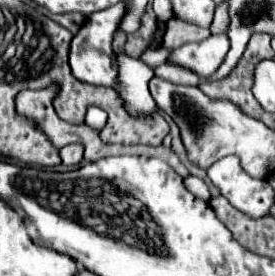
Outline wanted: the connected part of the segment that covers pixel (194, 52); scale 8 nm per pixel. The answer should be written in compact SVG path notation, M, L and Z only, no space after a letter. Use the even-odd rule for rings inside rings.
M217 33L217 35L207 37L207 41L181 45L179 49L171 53L169 59L181 67L195 71L199 77L205 79L219 69L229 47L231 43L229 43L227 33Z

